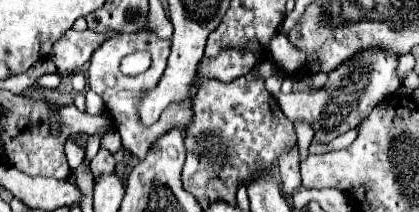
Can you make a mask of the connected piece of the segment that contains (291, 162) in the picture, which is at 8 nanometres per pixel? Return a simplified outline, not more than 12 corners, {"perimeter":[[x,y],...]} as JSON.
{"perimeter":[[298,150],[280,156],[284,196],[302,186]]}

